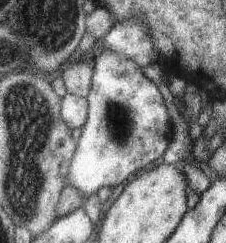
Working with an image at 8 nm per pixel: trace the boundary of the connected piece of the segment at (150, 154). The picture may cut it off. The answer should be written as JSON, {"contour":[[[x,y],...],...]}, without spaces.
{"contour":[[[104,49],[94,59],[93,73],[91,76],[91,87],[88,94],[85,96],[87,100],[87,117],[84,124],[81,126],[80,136],[76,139],[76,146],[73,157],[71,158],[70,166],[67,172],[67,181],[71,184],[71,187],[75,188],[75,191],[80,191],[84,196],[85,200],[90,194],[96,192],[102,186],[115,187],[117,184],[122,184],[130,174],[142,170],[146,164],[158,160],[162,153],[165,151],[166,144],[168,144],[168,134],[170,134],[170,117],[165,105],[165,100],[160,94],[155,83],[153,83],[141,70],[131,58],[128,58],[124,53],[117,53],[112,49]]]}

